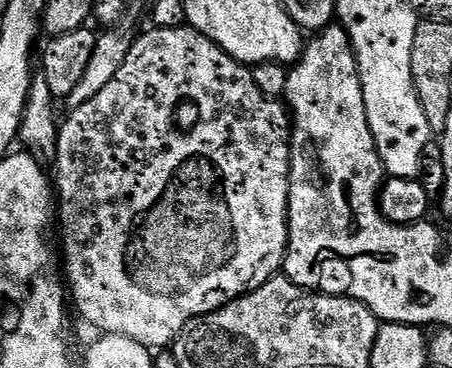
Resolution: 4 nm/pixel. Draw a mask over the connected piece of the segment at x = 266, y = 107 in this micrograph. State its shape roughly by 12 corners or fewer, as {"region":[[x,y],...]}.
{"region":[[151,27],[58,130],[64,280],[151,350],[271,280],[292,117]]}

